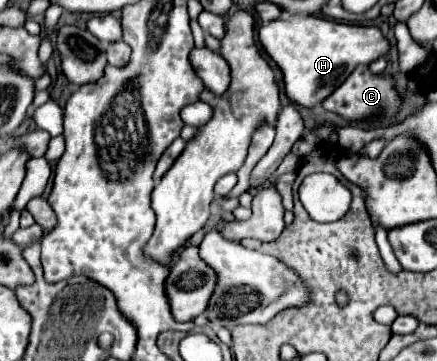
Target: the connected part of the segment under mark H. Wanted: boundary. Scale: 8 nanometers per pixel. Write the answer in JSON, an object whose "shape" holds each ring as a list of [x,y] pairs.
{"shape":[[[287,16],[289,20],[265,22],[259,28],[259,42],[283,72],[285,94],[293,104],[313,108],[321,104],[357,64],[369,64],[385,56],[389,42],[375,26],[343,24],[319,16]]]}

